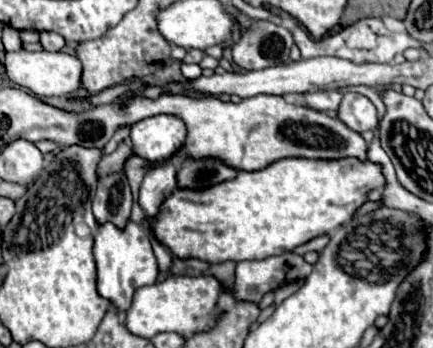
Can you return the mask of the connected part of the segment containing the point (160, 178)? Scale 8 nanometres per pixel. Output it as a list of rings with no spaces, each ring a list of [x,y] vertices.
[[[165,163],[161,167],[155,167],[155,169],[147,171],[147,175],[141,183],[139,203],[149,217],[157,215],[159,205],[163,203],[163,199],[177,187],[175,173],[177,173],[177,169],[171,163]]]

